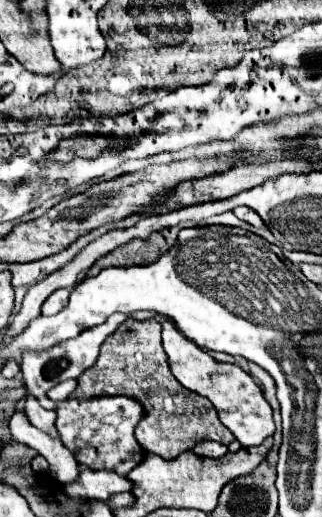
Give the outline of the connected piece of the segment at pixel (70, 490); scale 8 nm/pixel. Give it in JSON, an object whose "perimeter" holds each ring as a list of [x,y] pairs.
{"perimeter":[[[82,469],[80,475],[76,477],[76,481],[64,485],[64,493],[78,499],[98,499],[98,501],[108,501],[114,493],[124,493],[130,491],[132,483],[126,477],[114,475],[112,471],[100,469],[100,471],[92,471],[92,469]]]}

